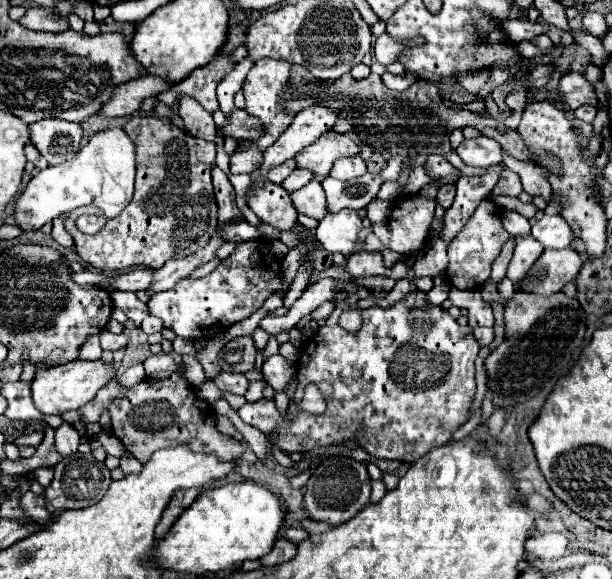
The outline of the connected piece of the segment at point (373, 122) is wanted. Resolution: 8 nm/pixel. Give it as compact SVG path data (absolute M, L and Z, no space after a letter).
M295 64L293 72L291 72L291 80L287 86L289 86L287 92L283 92L283 106L287 110L297 114L299 110L323 100L333 110L337 110L339 116L351 118L355 132L361 136L361 142L377 148L379 152L393 148L393 146L403 146L403 148L413 148L423 156L429 156L429 154L447 156L453 150L449 144L451 130L473 126L481 134L499 140L499 144L503 146L503 150L509 156L523 160L523 162L541 164L555 174L561 170L557 156L545 156L543 154L543 158L537 158L529 150L529 146L523 142L519 132L515 128L503 126L501 120L495 120L483 112L479 114L479 112L471 112L465 108L449 108L439 94L441 86L431 82L431 80L419 78L411 88L407 88L403 92L393 92L393 90L383 86L379 74L369 74L363 80L355 80L351 74L347 74L347 76L341 76L335 84L327 86L327 84L319 84L319 80L315 80L315 76L311 76L311 72L305 66Z

